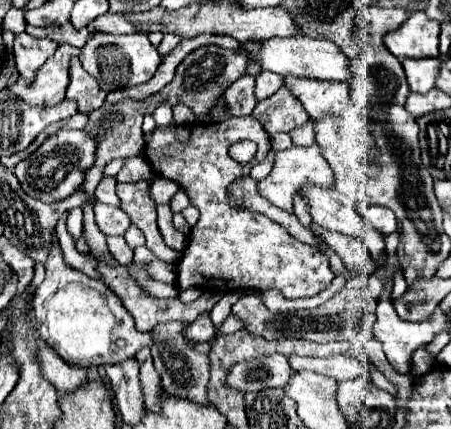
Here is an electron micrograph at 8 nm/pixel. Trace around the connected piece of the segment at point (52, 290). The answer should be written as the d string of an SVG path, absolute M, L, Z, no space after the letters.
M56 233L48 247L48 259L44 265L46 279L34 295L34 327L64 361L78 367L98 367L126 361L134 357L140 347L152 345L150 333L138 333L134 329L134 321L118 295L108 287L90 287L102 283L64 263Z

